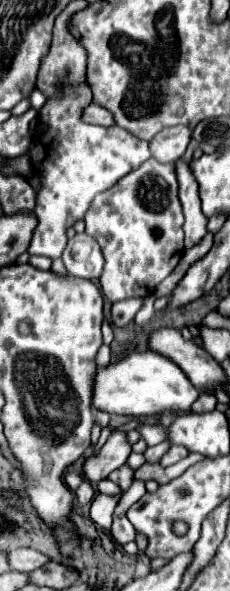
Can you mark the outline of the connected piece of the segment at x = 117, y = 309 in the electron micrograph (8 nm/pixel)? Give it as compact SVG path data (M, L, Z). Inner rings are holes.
M128 298L128 300L120 300L116 304L112 304L112 324L114 326L126 326L134 320L136 312L142 308L144 300L142 298Z

